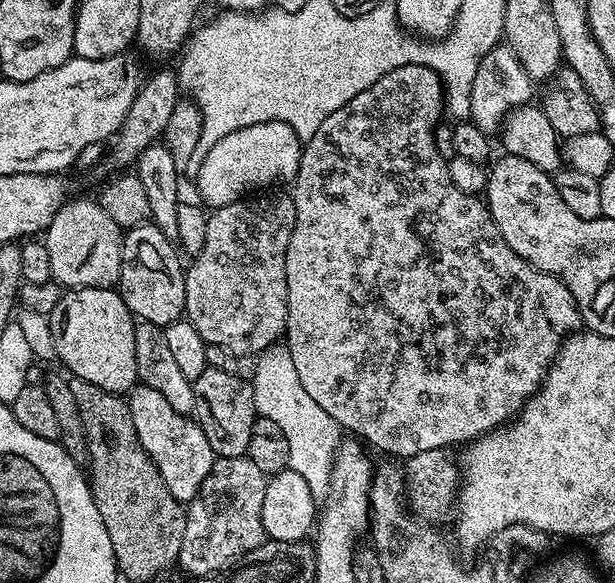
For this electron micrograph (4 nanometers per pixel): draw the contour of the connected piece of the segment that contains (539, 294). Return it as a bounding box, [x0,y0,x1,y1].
[285,64,581,459]

